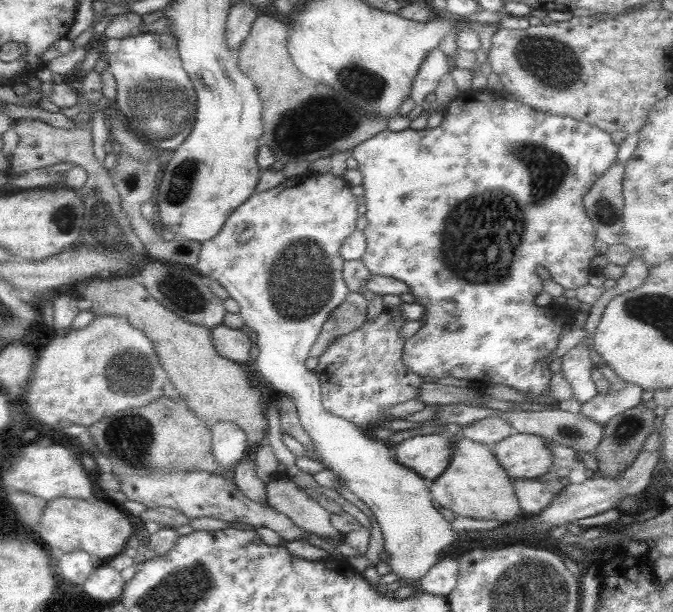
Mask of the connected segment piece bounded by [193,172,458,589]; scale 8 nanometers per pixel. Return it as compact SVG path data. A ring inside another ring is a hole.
M307 172L300 178L289 178L271 189L260 192L255 190L243 204L234 208L233 212L225 218L225 222L221 225L219 232L217 232L213 238L209 238L209 240L205 240L205 242L199 242L201 243L201 248L199 248L197 262L195 262L193 267L202 277L210 278L210 280L215 280L217 284L220 284L221 287L227 291L227 294L229 294L228 298L231 298L231 300L237 303L239 306L237 314L239 314L239 318L243 321L243 326L247 330L251 330L251 332L255 333L256 343L253 346L255 350L255 361L251 363L253 365L253 370L255 370L255 372L259 374L259 378L263 378L277 394L292 399L299 424L302 430L309 436L313 447L315 447L317 460L327 469L331 470L337 478L343 481L343 486L349 491L349 494L355 496L357 500L361 500L361 502L371 510L371 516L375 518L375 522L377 522L377 526L379 526L382 534L382 550L385 550L387 556L389 556L387 558L387 566L391 568L393 574L399 576L399 583L402 583L403 586L407 585L417 589L417 583L419 583L421 576L437 562L439 553L444 551L445 546L449 546L449 544L453 544L453 542L458 540L457 533L451 529L451 523L444 520L432 504L432 496L429 492L431 480L425 480L421 478L417 472L409 470L409 468L405 468L405 466L401 466L401 464L397 463L393 456L394 446L387 445L386 442L380 440L367 438L367 436L363 434L363 430L360 430L357 425L351 424L351 422L347 422L347 420L343 420L343 418L339 418L338 416L333 416L333 414L329 414L329 412L325 412L320 403L321 391L319 388L319 379L313 372L307 371L304 366L309 349L315 342L316 336L325 323L327 316L345 299L346 294L349 293L341 277L341 264L344 260L339 256L338 248L341 247L343 240L355 230L355 219L358 216L356 208L357 202L355 202L355 196L351 193L350 186L345 182L345 179L343 179L342 176L333 176L327 173L314 174L314 172Z

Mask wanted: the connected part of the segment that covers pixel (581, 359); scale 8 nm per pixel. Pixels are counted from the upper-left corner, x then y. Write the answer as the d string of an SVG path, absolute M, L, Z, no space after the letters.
M581 342L578 346L573 346L567 351L561 358L560 372L563 379L569 384L573 397L583 404L597 394L595 383L590 378L595 361L591 358L586 342Z

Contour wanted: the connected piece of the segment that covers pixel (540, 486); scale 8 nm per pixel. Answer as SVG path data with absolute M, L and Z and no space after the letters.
M515 479L513 485L517 504L525 516L532 516L543 510L543 507L549 505L549 501L559 493L558 489L548 487L547 482L533 479Z

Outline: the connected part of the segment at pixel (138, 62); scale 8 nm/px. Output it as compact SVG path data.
M152 32L139 33L135 36L125 36L119 39L115 52L103 56L107 63L107 70L115 81L116 94L111 108L125 121L127 128L142 142L155 150L175 150L185 136L189 134L195 118L196 98L185 70L181 66L177 54L177 44L173 36Z

